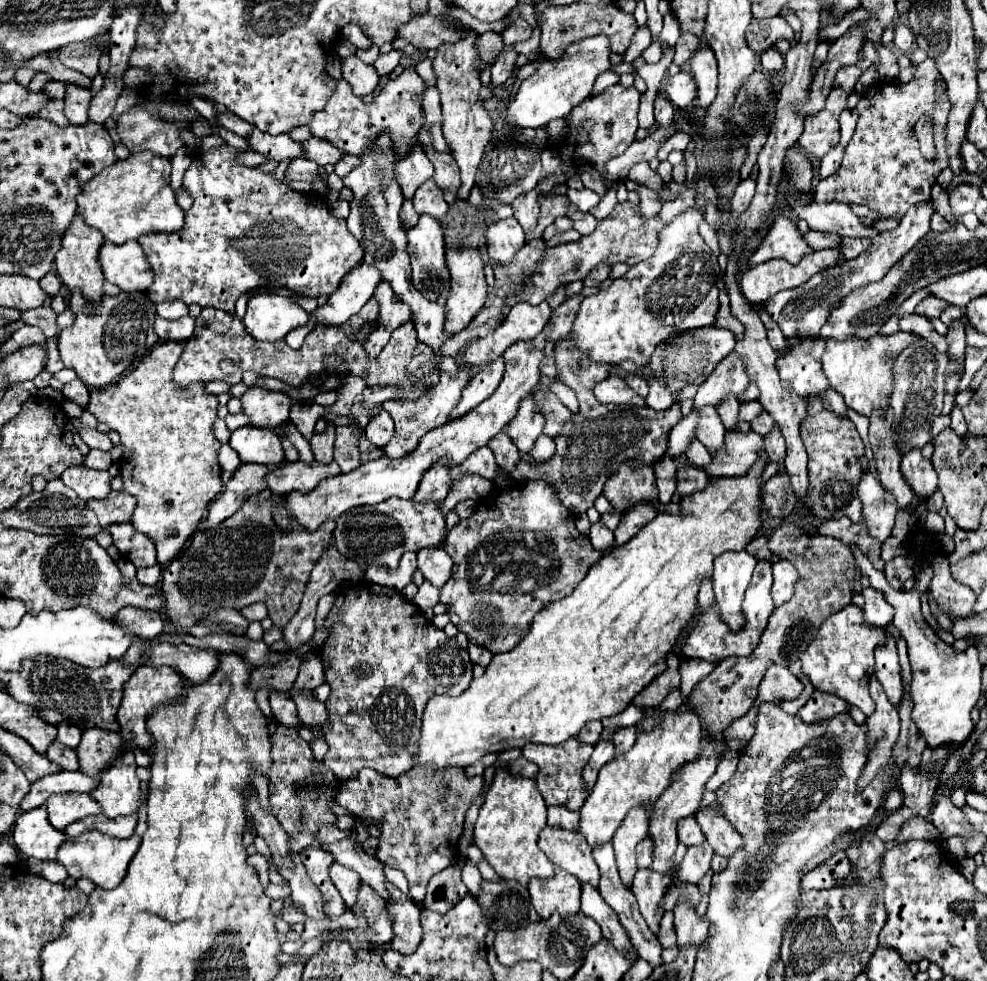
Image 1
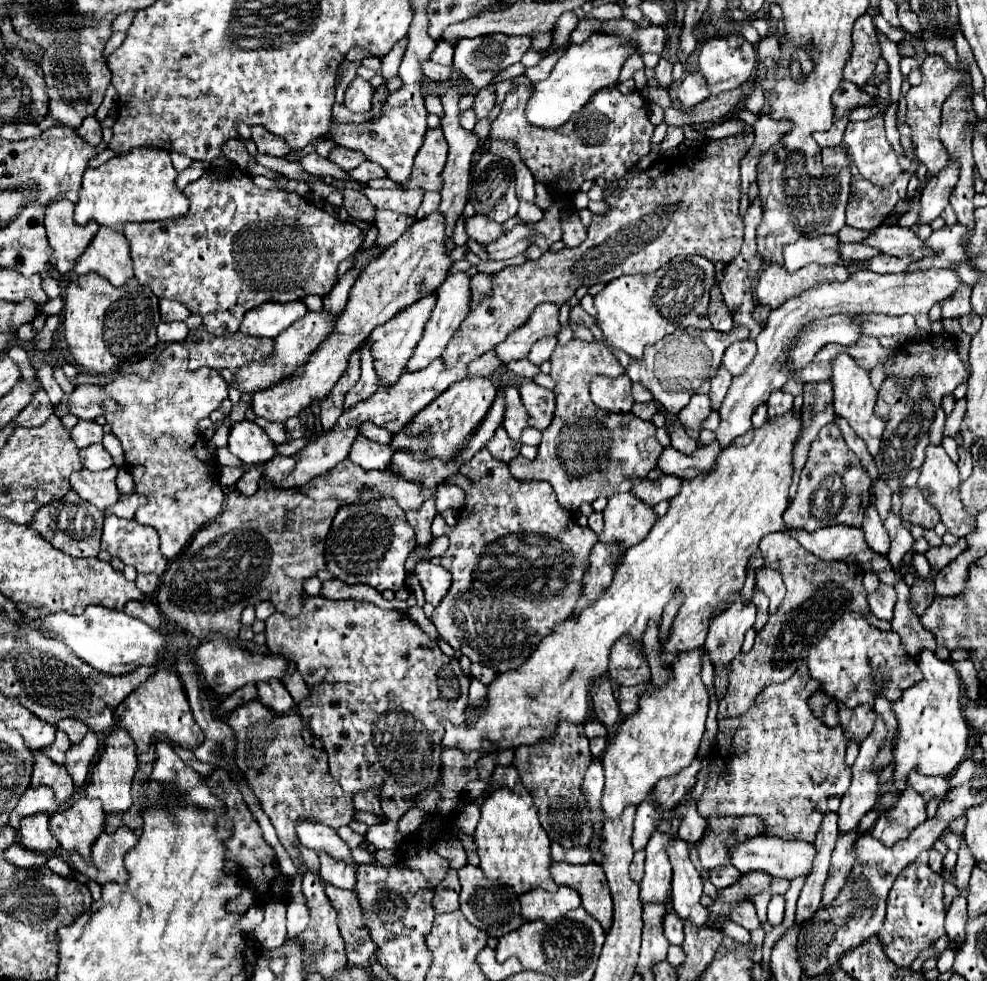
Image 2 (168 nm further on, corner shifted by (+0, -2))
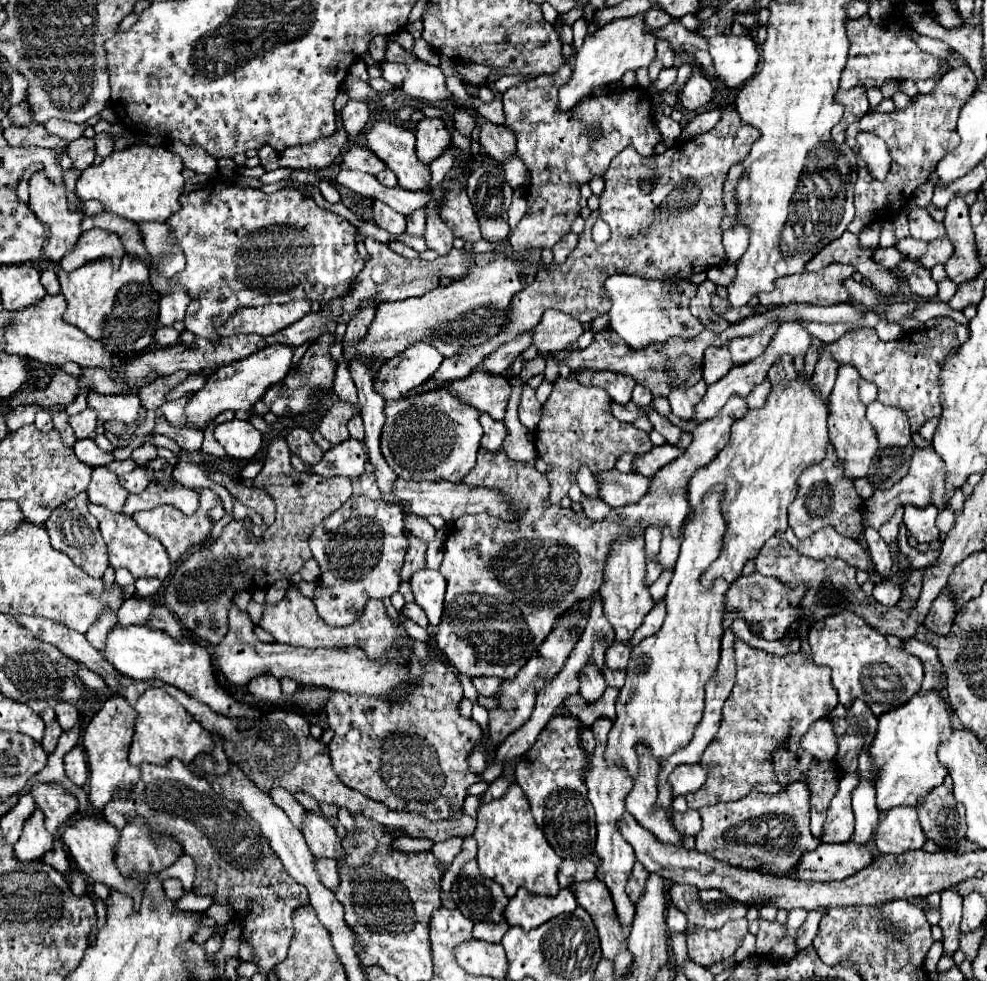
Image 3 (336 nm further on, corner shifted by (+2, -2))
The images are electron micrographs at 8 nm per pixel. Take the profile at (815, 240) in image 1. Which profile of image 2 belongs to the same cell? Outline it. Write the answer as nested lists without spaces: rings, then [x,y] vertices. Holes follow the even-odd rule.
[[[841,244],[841,256],[849,260],[867,260],[867,256],[881,254],[877,248],[871,248],[867,244]]]

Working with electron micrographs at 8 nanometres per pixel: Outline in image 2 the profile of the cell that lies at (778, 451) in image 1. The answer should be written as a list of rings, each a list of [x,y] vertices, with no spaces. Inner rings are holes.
[[[775,390],[769,400],[767,400],[767,406],[769,406],[769,418],[775,418],[775,416],[781,416],[785,412],[789,412],[793,408],[793,396],[789,392],[783,392],[783,390]]]

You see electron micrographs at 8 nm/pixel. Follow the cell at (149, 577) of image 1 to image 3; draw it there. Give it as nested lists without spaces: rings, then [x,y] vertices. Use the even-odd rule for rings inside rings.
[[[137,578],[135,580],[135,588],[137,588],[137,596],[153,596],[161,586],[161,580],[153,580],[153,578]]]

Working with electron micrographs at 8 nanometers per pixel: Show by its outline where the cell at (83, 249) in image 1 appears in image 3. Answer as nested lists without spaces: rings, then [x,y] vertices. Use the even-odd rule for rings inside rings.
[[[37,172],[31,176],[29,180],[29,206],[31,210],[35,212],[35,216],[49,226],[49,244],[45,246],[45,256],[51,260],[51,262],[59,262],[65,254],[69,254],[81,234],[83,234],[83,228],[81,228],[81,220],[83,220],[83,212],[71,212],[69,206],[67,206],[67,198],[65,198],[65,188],[63,186],[53,186],[49,184],[49,180]]]

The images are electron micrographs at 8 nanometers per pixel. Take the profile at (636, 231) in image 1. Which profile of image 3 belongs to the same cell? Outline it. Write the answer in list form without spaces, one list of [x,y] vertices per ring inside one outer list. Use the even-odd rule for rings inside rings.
[[[735,106],[723,108],[723,116],[713,130],[699,134],[687,142],[671,146],[665,154],[643,158],[633,148],[625,148],[605,172],[605,190],[599,196],[599,208],[585,220],[585,230],[579,234],[577,248],[567,256],[563,264],[551,264],[549,270],[539,266],[537,276],[531,284],[525,284],[517,296],[513,296],[507,312],[507,322],[497,336],[487,342],[461,348],[457,356],[445,358],[441,368],[403,398],[425,394],[437,390],[455,380],[463,380],[473,372],[487,354],[491,354],[499,344],[513,340],[521,332],[533,330],[547,308],[557,308],[571,314],[583,324],[589,324],[597,314],[609,310],[609,300],[605,296],[603,284],[613,274],[635,274],[645,278],[669,278],[677,274],[679,278],[689,278],[691,274],[707,272],[725,262],[725,248],[721,242],[723,230],[721,220],[725,216],[723,204],[723,184],[727,172],[733,164],[745,160],[751,144],[759,138],[759,130],[743,124]],[[651,176],[653,190],[643,192],[641,182]],[[601,218],[611,228],[609,242],[597,246],[591,240],[591,226]]]

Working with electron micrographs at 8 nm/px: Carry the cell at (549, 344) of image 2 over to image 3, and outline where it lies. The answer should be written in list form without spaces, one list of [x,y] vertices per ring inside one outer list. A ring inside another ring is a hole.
[[[537,356],[535,360],[531,360],[531,362],[527,362],[527,364],[523,364],[523,370],[521,370],[521,380],[525,382],[529,376],[533,376],[533,374],[543,374],[543,370],[545,370],[545,360],[541,358],[541,356]]]

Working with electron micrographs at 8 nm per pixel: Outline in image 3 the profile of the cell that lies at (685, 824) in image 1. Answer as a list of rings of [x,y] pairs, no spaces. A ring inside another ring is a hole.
[[[687,810],[687,812],[673,812],[671,816],[673,826],[685,834],[685,836],[697,836],[697,832],[701,830],[701,816],[695,810]]]

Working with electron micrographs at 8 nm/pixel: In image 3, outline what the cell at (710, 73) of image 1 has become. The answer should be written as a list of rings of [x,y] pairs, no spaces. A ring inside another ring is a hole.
[[[713,36],[709,38],[709,54],[713,58],[717,78],[727,88],[737,88],[749,80],[755,74],[759,62],[757,44],[751,36]]]

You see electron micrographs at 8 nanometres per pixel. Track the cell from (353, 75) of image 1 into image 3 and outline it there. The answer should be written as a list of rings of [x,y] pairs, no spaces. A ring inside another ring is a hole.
[[[349,100],[345,104],[345,108],[341,110],[341,118],[343,118],[343,126],[349,134],[349,140],[353,140],[367,124],[369,120],[369,104],[365,100]]]

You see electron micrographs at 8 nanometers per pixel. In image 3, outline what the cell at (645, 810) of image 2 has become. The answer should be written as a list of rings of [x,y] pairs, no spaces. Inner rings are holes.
[[[681,764],[677,766],[671,776],[669,776],[669,784],[675,792],[675,796],[679,794],[693,794],[697,790],[701,790],[701,786],[705,784],[705,778],[707,778],[707,770],[701,768],[699,764],[691,766],[691,764]]]

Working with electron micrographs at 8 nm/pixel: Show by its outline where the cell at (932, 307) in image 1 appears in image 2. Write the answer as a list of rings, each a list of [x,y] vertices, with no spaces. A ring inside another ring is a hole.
[[[961,286],[961,288],[957,288],[951,298],[947,298],[947,300],[941,302],[943,318],[961,318],[961,316],[969,314],[969,312],[971,312],[969,296],[971,296],[971,286]]]

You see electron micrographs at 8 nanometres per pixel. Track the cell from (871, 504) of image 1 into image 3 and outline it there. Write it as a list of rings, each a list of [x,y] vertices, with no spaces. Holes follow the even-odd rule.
[[[865,528],[865,540],[867,540],[869,554],[871,554],[871,560],[873,560],[875,568],[877,568],[877,572],[881,576],[887,576],[891,572],[891,564],[889,564],[891,554],[889,554],[889,548],[887,548],[885,540],[873,528]]]

